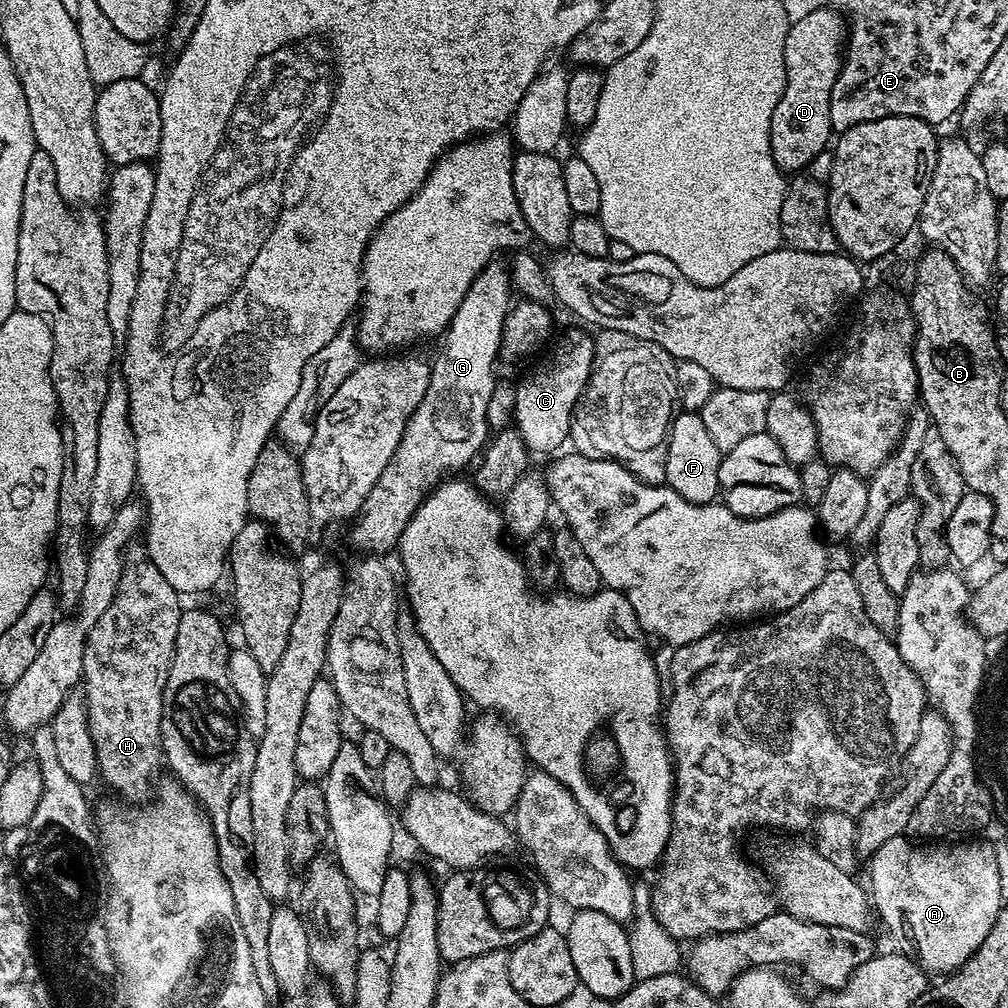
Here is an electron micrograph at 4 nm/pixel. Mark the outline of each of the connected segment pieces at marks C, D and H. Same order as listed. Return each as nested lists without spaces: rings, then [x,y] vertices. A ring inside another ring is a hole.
[[[580,328],[570,329],[554,354],[536,365],[523,378],[514,394],[514,426],[522,434],[524,445],[531,453],[555,453],[571,435],[572,414],[588,384],[595,348],[593,335]]]
[[[835,7],[816,8],[805,16],[791,21],[784,43],[784,61],[786,62],[786,86],[778,106],[774,106],[774,118],[770,118],[770,150],[774,162],[785,174],[803,172],[804,168],[825,155],[824,147],[829,147],[834,131],[830,120],[831,90],[838,80],[840,68],[844,64],[846,53],[846,20]]]
[[[132,542],[128,544],[123,551],[123,572],[121,580],[118,582],[117,593],[114,594],[113,601],[107,607],[106,612],[102,614],[102,618],[98,619],[94,628],[88,632],[85,640],[84,657],[82,658],[82,691],[84,694],[84,704],[88,707],[88,725],[90,726],[90,738],[94,740],[94,750],[96,751],[96,763],[98,765],[99,775],[104,776],[106,783],[117,788],[124,796],[129,796],[132,800],[144,800],[148,796],[148,787],[152,784],[152,775],[159,768],[162,768],[162,749],[160,747],[160,723],[162,722],[162,698],[166,690],[166,678],[170,670],[170,662],[174,654],[174,642],[178,638],[178,618],[182,611],[181,593],[174,590],[174,586],[170,586],[170,582],[166,582],[166,578],[162,578],[162,574],[158,570],[158,566],[154,566],[154,562],[148,559],[148,550],[143,543]]]

